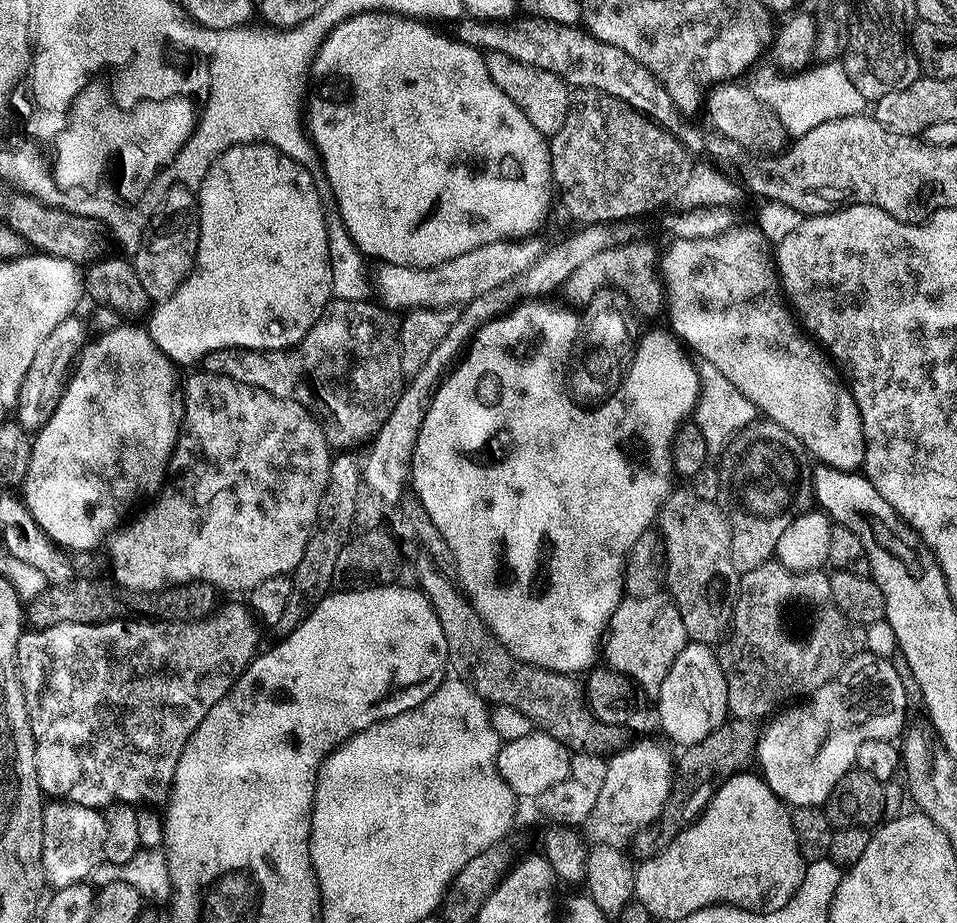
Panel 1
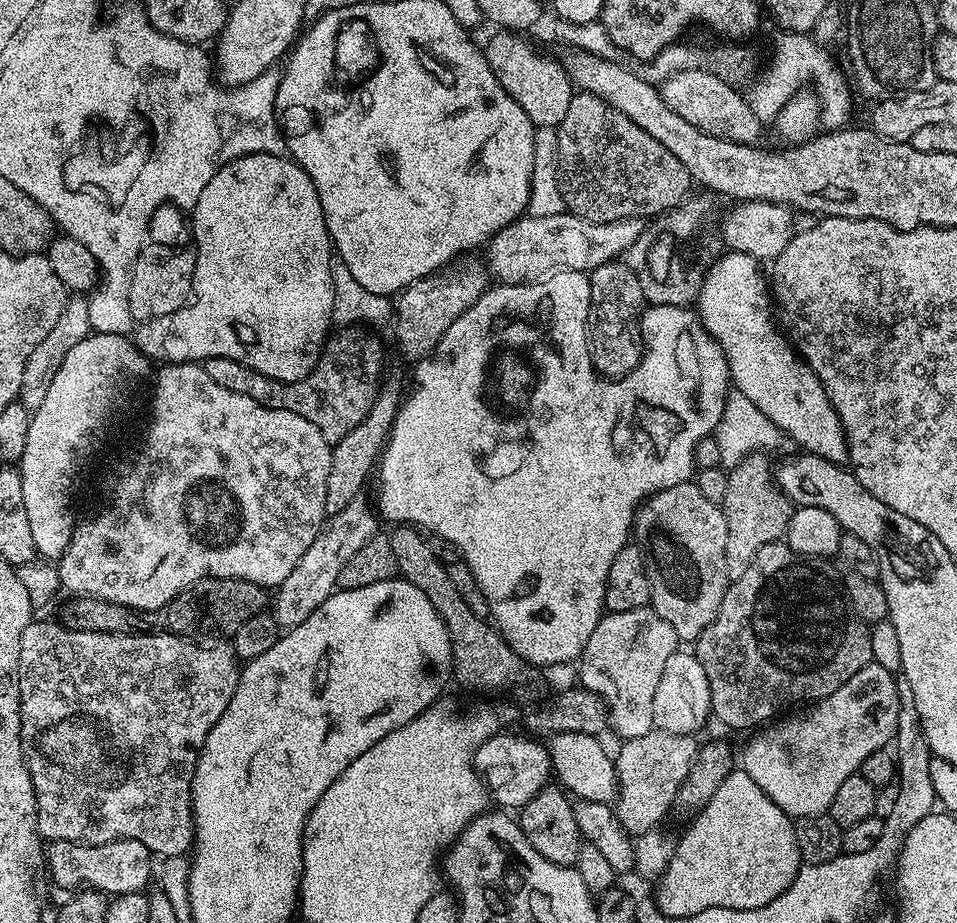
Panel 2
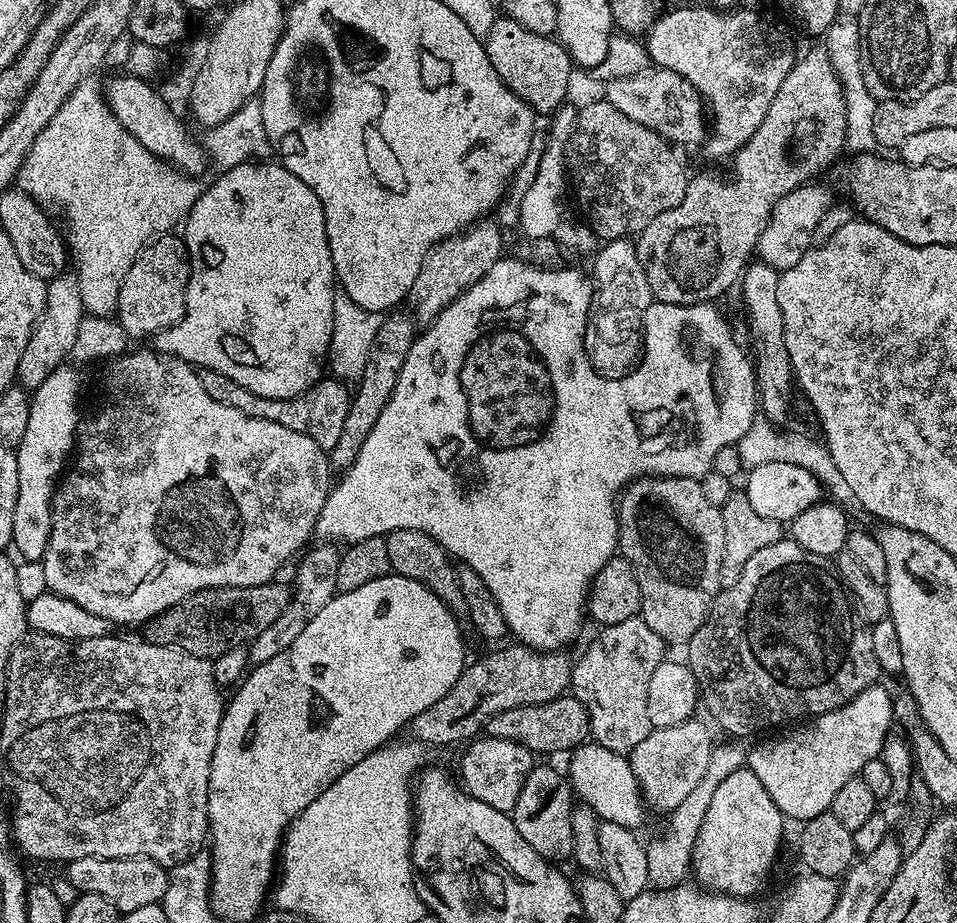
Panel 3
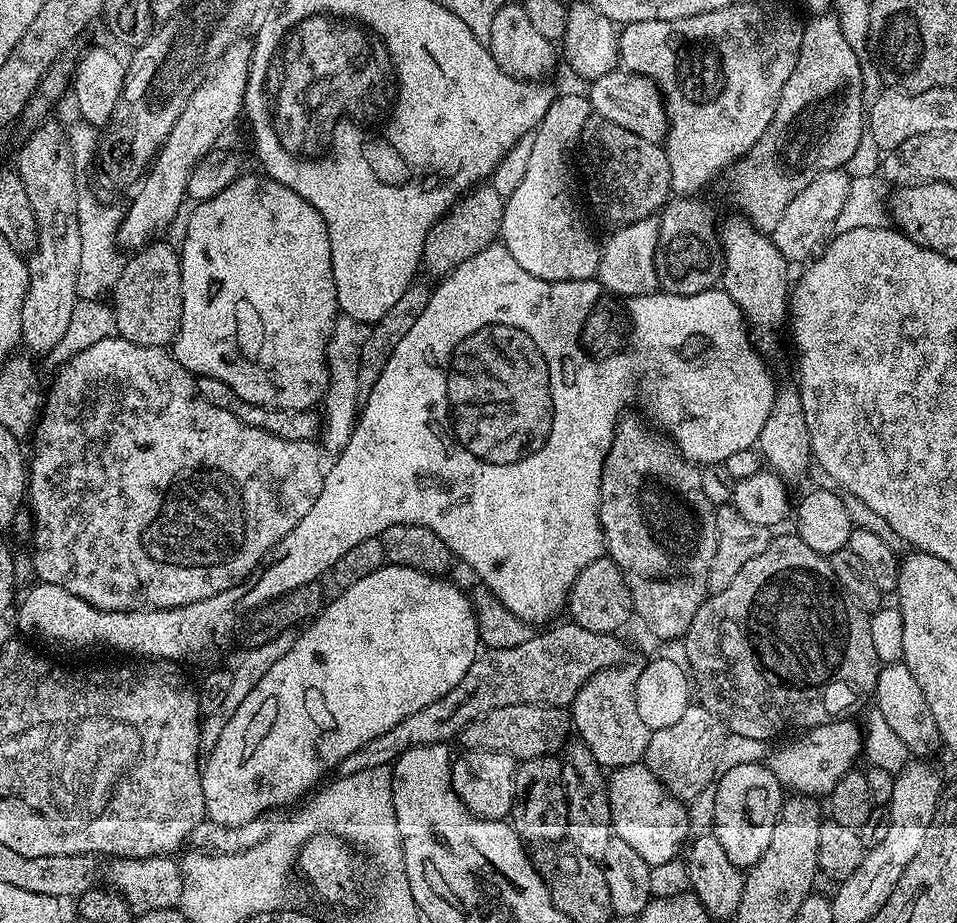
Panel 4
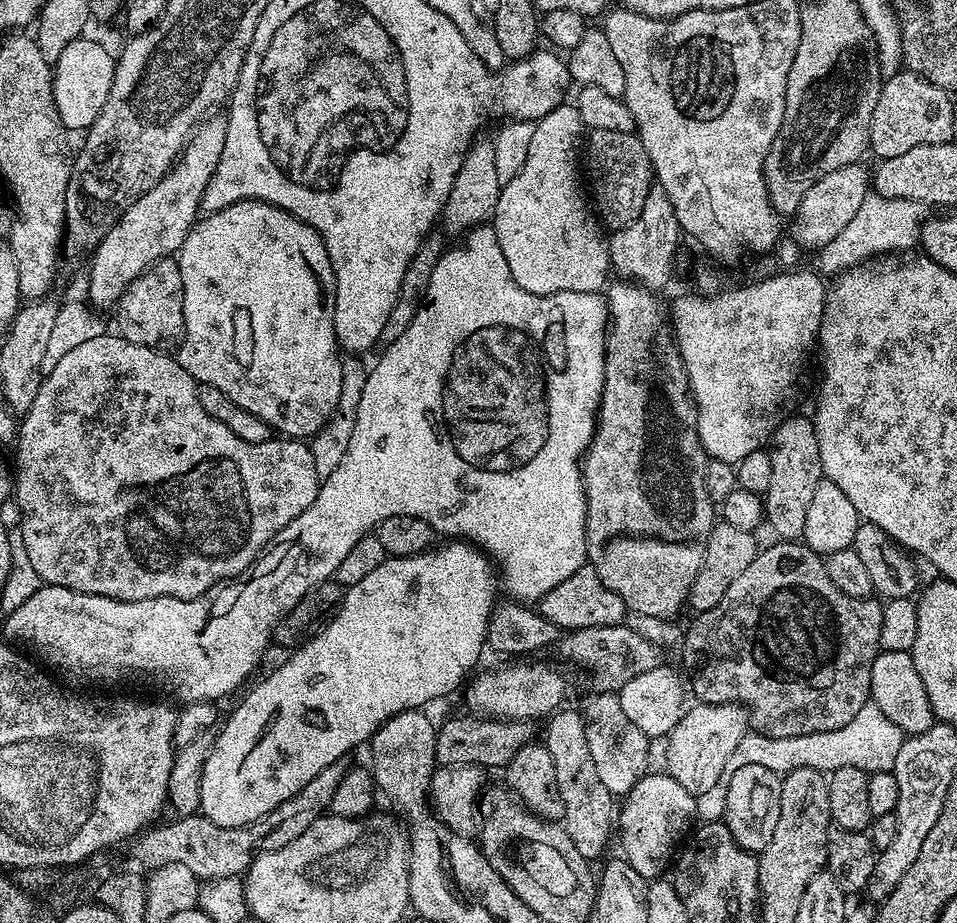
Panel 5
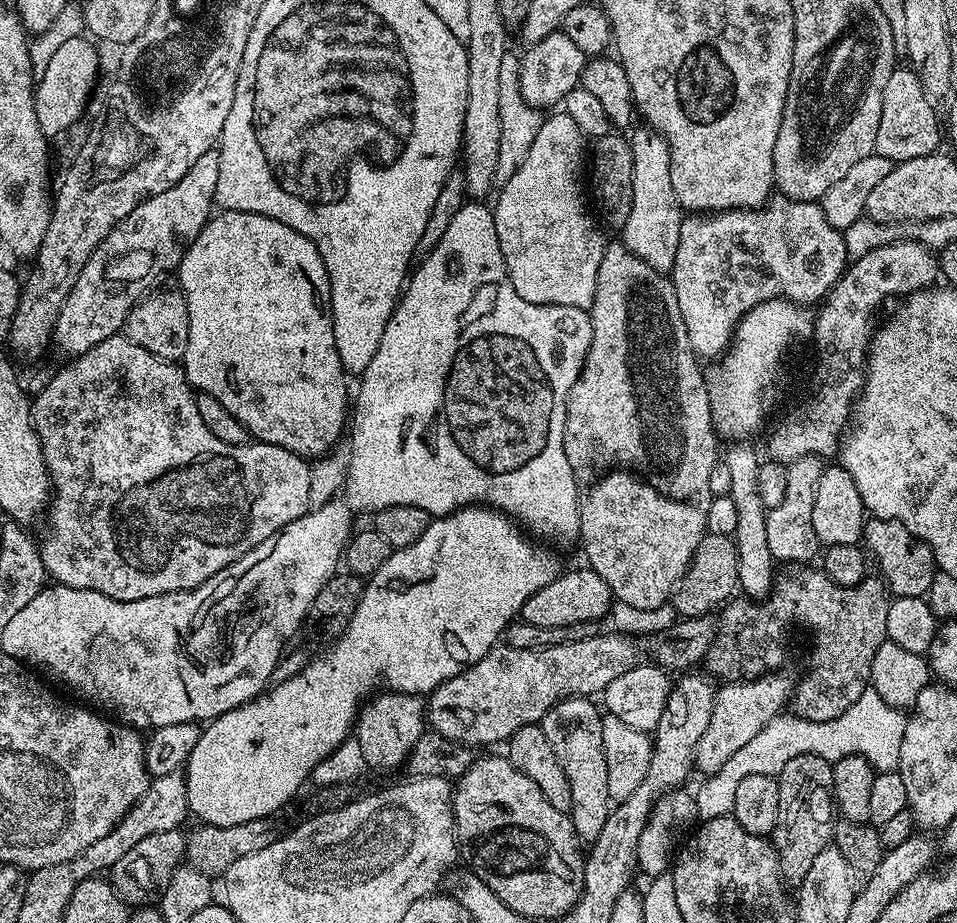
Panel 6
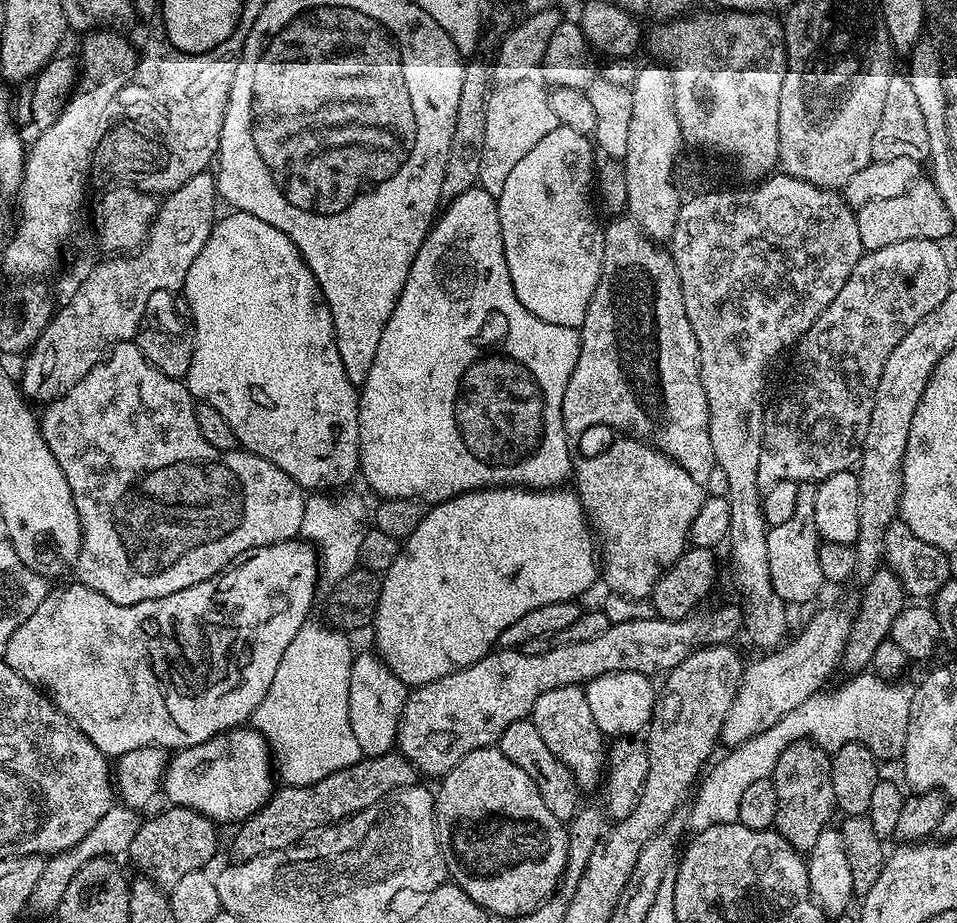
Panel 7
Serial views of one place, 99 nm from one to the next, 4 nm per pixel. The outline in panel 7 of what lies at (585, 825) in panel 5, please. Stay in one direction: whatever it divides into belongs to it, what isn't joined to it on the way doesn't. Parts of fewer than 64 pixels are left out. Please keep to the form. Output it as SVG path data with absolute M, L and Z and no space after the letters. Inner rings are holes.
M579 684L558 686L558 690L546 690L532 707L531 722L542 734L542 742L550 746L550 754L558 758L574 774L574 782L581 793L588 794L601 787L606 776L606 737L598 730L594 722L594 713L590 711L590 702L586 702L584 688Z

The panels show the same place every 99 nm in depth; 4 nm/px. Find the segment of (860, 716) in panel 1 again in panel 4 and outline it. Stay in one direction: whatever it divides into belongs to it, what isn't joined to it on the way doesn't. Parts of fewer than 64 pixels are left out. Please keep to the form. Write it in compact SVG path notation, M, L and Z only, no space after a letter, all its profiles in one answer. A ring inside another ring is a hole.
M851 719L835 720L817 728L809 728L769 755L766 766L789 793L802 796L827 797L847 772L853 771L856 759L862 756L862 728Z

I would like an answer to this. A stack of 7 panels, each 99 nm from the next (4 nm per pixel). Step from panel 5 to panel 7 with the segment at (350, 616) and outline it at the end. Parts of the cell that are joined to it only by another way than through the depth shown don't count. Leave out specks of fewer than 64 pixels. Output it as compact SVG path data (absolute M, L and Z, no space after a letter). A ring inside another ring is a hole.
M501 486L498 488L480 488L477 492L464 492L449 500L433 503L427 509L418 525L418 530L410 534L406 541L406 554L402 554L383 573L380 586L380 601L376 611L374 629L376 628L376 644L379 655L388 663L392 673L403 684L419 686L429 684L459 668L470 666L488 655L497 647L502 630L510 626L510 622L518 622L522 614L530 610L538 610L538 606L550 606L550 602L566 602L576 600L598 580L598 544L594 539L593 529L584 511L579 495L575 491L567 492L567 487L526 488L523 486ZM251 726L231 728L212 736L198 746L179 749L169 759L162 783L163 795L168 795L167 803L178 808L192 808L208 816L217 825L235 825L255 814L271 798L274 791L274 761L264 736Z

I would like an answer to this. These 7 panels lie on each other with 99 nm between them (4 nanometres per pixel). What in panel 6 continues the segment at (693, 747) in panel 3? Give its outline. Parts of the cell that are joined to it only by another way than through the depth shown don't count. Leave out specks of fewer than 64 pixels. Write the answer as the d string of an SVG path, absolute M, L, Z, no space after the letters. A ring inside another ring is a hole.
M769 674L755 680L728 682L717 687L710 724L696 747L695 767L701 768L701 773L711 774L726 766L730 754L742 750L742 746L746 746L746 742L750 742L750 738L762 730L762 726L785 711L793 687L793 681L788 681L784 674Z

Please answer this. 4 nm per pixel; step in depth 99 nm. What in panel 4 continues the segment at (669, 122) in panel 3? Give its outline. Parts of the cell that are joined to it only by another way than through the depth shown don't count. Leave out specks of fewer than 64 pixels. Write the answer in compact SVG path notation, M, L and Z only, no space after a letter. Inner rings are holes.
M617 70L591 81L589 88L592 89L587 89L586 95L599 119L614 122L614 126L622 126L622 130L630 130L630 134L646 138L646 142L660 144L667 136L668 111L664 109L664 97L650 78L636 72Z

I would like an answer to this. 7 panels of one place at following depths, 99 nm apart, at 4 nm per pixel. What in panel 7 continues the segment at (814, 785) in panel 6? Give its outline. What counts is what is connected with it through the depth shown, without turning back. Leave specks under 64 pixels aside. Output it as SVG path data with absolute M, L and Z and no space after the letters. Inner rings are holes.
M799 740L782 750L770 779L778 794L775 831L783 834L801 854L811 852L818 834L833 823L832 812L837 811L831 755L811 740Z

